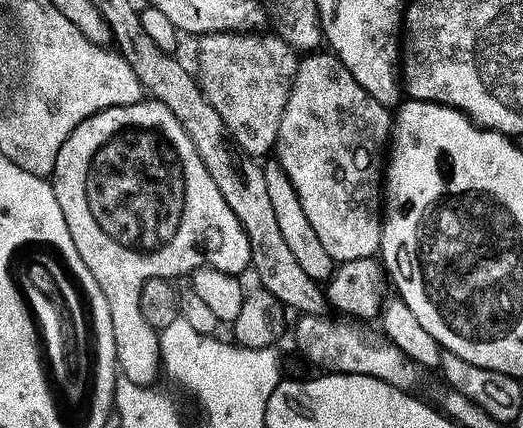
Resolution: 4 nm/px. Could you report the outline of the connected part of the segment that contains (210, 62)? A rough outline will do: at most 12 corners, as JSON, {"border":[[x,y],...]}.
{"border":[[256,33],[200,38],[195,76],[244,156],[268,158],[299,54]]}

